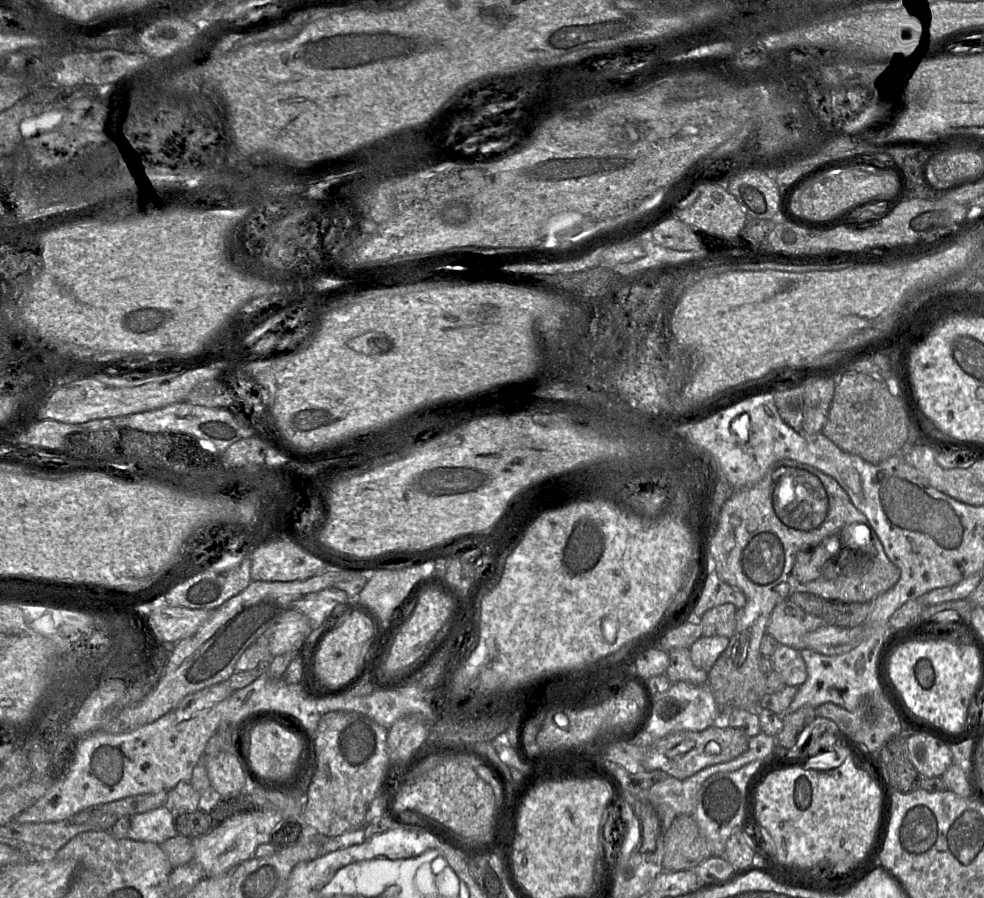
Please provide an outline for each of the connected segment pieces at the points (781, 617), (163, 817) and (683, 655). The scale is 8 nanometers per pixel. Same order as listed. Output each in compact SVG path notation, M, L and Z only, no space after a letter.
M787 599L773 609L767 624L767 633L779 644L801 651L806 648L804 636L824 625L821 617L808 614Z
M166 806L127 817L129 817L127 837L133 840L160 845L178 834L174 814Z
M673 648L668 652L669 667L666 675L671 683L687 682L693 685L707 685L708 672L692 662L689 648Z

